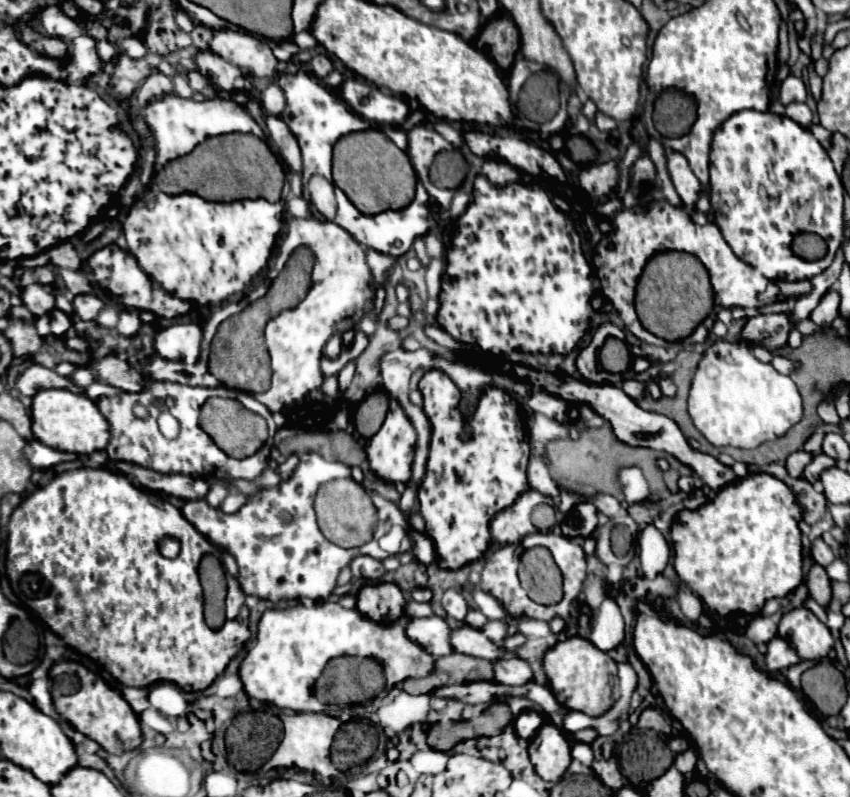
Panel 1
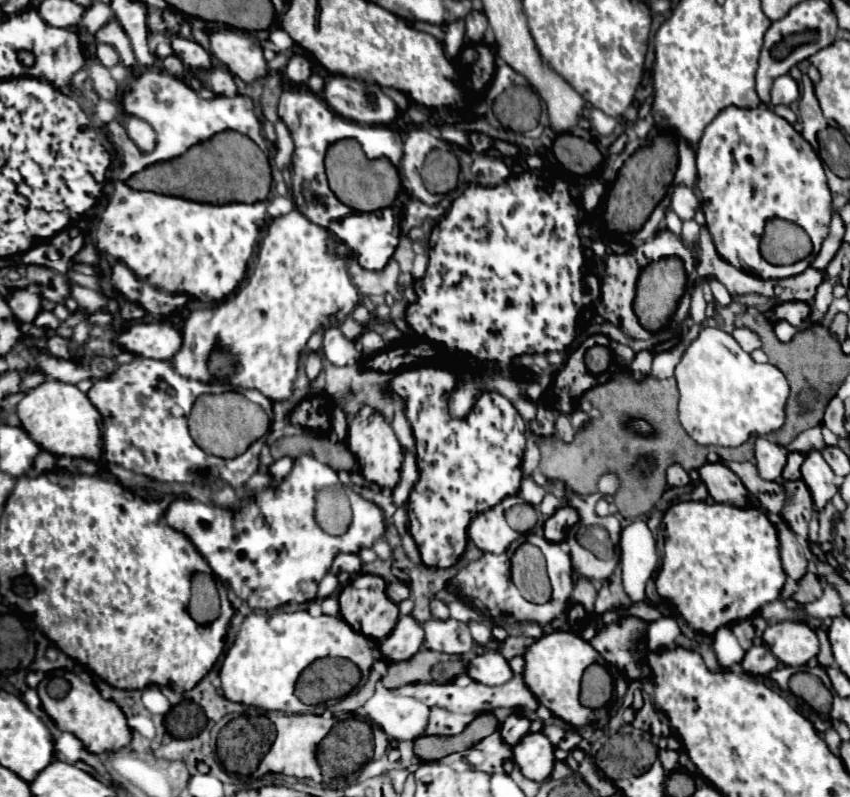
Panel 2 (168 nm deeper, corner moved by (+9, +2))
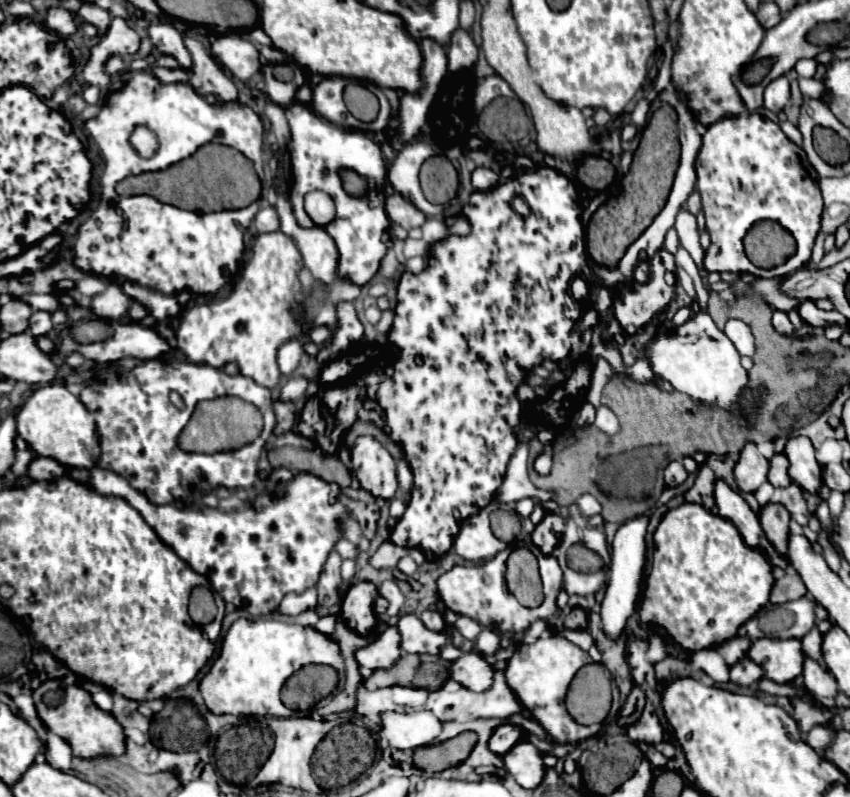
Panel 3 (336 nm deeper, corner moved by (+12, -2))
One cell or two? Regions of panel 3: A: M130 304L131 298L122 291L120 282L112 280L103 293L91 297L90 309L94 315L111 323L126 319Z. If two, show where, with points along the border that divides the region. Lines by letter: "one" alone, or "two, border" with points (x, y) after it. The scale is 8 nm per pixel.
A: one

